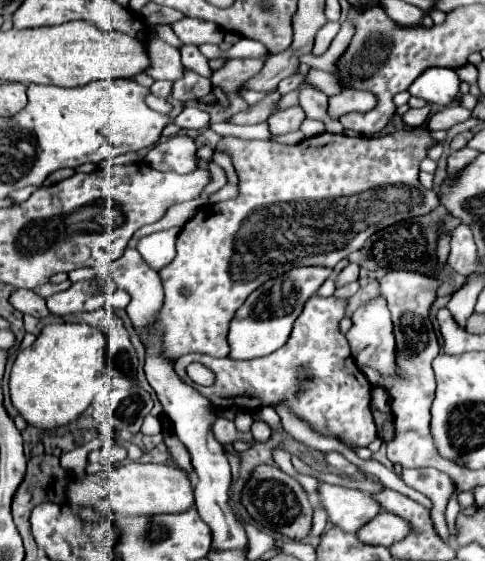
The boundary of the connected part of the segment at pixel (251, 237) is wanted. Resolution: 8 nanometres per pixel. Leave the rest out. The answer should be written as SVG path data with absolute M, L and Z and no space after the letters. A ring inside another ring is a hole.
M414 127L414 129L400 129L400 131L392 131L386 135L370 135L370 137L348 137L348 135L330 135L330 133L322 133L310 139L304 139L298 145L280 145L274 141L242 141L236 137L224 137L218 143L218 151L226 151L230 153L238 179L240 179L240 195L236 199L224 201L224 203L208 203L206 207L200 207L198 213L182 227L178 239L176 239L176 257L170 265L166 265L160 271L162 283L164 283L164 307L160 311L160 321L158 327L164 331L164 351L172 357L178 359L180 355L186 353L206 353L212 357L228 357L230 353L230 345L228 345L228 325L232 321L232 317L236 315L238 307L246 301L246 297L258 289L262 283L266 283L272 277L278 277L298 265L326 265L326 267L334 267L338 261L342 261L344 257L348 257L352 251L362 249L362 245L366 243L366 239L370 235L374 235L378 229L386 229L386 225L394 225L398 221L410 219L410 217L418 217L418 215L426 215L430 213L440 201L438 195L434 191L428 191L420 185L418 181L418 173L420 173L420 161L426 159L430 147L438 145L440 141L436 141L434 137L430 137L428 127ZM186 287L190 291L190 295L182 295L180 289Z

